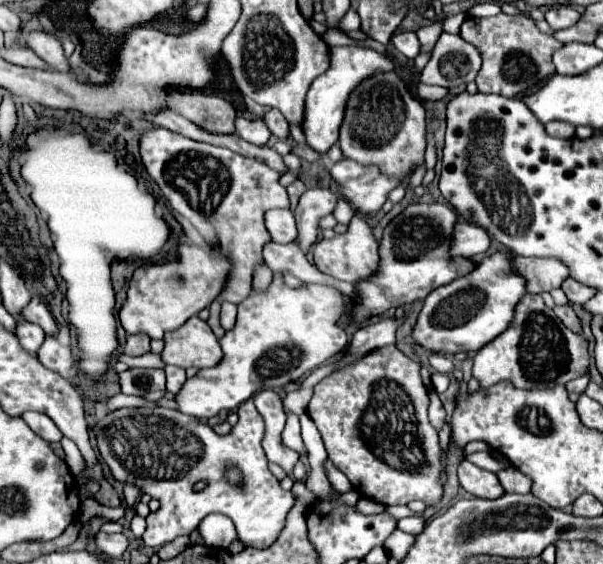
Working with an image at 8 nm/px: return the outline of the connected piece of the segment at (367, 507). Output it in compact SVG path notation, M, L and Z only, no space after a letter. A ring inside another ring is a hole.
M361 498L361 500L358 501L356 508L365 515L376 515L377 512L383 512L383 506L377 504L377 502L371 502L369 498Z

